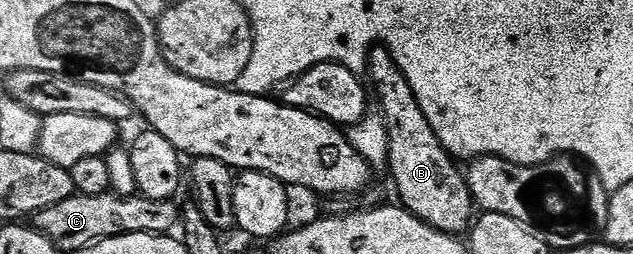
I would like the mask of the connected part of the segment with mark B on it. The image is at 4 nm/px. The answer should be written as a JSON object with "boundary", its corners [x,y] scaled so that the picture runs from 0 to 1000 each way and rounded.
{"boundary":[[[603,185],[588,193],[580,232],[578,315],[592,331],[592,366],[599,378],[599,413],[605,480],[611,492],[611,594],[615,606],[615,685],[624,709],[624,744],[630,756],[629,787],[635,819],[645,823],[659,862],[665,862],[678,894],[698,917],[731,925],[742,906],[747,858],[754,839],[754,811],[744,776],[738,732],[738,705],[730,661],[724,665],[720,622],[690,547],[684,500],[678,500],[678,469],[671,469],[671,437],[665,437],[665,406],[659,406],[659,374],[652,374],[652,343],[646,343],[646,311],[627,264],[618,205]]]}

